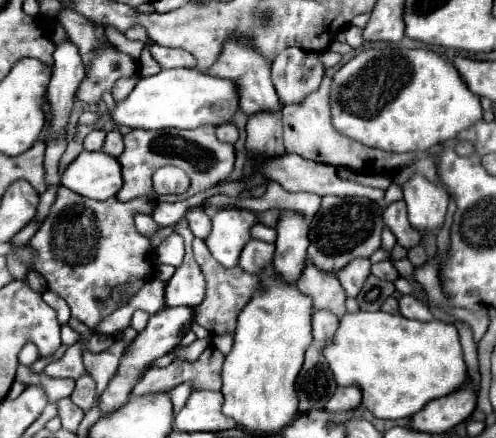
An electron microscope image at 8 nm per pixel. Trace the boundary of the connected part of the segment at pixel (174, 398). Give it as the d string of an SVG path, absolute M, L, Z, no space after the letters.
M180 384L178 388L172 388L166 394L168 394L168 398L170 398L172 406L174 406L174 414L178 414L184 408L184 404L186 404L186 400L190 396L190 384Z

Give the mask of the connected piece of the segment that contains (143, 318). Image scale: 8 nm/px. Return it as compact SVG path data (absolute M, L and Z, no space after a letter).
M136 310L136 312L134 312L134 318L132 318L132 322L130 322L130 326L132 326L136 332L142 332L142 330L146 328L146 324L148 324L148 318L150 318L148 312Z

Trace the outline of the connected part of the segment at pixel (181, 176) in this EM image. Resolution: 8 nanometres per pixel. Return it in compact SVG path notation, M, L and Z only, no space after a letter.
M174 166L160 168L152 178L152 192L156 198L162 194L176 194L176 190L186 190L186 188L188 188L188 176Z

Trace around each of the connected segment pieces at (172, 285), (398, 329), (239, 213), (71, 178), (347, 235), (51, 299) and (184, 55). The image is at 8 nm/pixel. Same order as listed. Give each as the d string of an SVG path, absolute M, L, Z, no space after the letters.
M186 222L178 224L176 232L184 236L186 256L184 256L184 262L176 268L170 282L166 284L166 306L196 306L204 300L206 280L200 272L200 266L196 264L196 260L192 256L194 234L190 232Z
M356 312L340 320L334 342L322 350L338 386L358 386L366 410L382 420L408 418L430 400L448 396L468 380L458 332L452 324L414 322L386 312Z
M222 208L212 218L212 234L206 238L206 246L222 266L238 266L242 248L252 240L250 228L254 224L258 224L254 212Z
M82 152L62 174L62 186L92 198L114 198L122 188L122 166L106 152Z
M326 196L322 198L320 210L310 222L308 260L322 272L338 274L352 260L370 258L380 248L382 228L382 208L376 202L366 198Z
M46 290L42 296L44 296L44 302L56 310L58 322L60 324L68 324L68 320L70 320L70 308L68 308L68 304L58 294L54 294L50 290Z
M154 44L150 48L152 58L166 70L166 68L196 68L196 60L194 56L190 56L190 52L180 50L180 48L164 48Z

